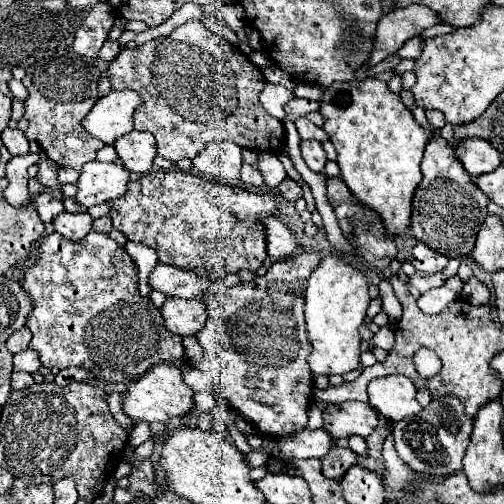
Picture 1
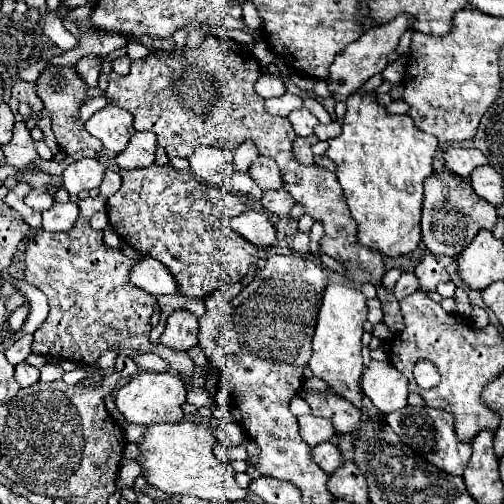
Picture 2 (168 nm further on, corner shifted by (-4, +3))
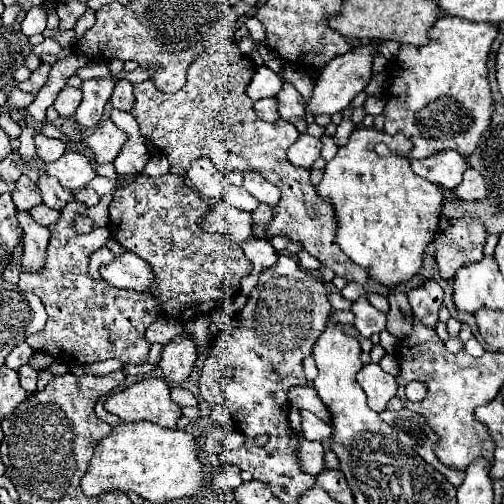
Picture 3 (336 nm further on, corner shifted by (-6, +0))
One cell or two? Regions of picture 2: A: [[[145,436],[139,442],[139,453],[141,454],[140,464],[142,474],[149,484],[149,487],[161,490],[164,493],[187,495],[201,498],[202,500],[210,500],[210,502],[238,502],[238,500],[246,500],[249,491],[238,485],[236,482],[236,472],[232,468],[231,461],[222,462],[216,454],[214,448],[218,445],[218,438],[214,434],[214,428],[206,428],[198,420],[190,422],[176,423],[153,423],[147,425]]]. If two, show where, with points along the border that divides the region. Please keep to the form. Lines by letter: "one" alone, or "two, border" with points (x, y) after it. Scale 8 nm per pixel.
A: one

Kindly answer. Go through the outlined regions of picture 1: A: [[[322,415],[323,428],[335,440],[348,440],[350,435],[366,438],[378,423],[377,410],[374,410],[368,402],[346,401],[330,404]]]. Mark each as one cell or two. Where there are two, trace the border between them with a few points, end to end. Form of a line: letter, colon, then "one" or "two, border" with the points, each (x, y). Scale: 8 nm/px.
A: one

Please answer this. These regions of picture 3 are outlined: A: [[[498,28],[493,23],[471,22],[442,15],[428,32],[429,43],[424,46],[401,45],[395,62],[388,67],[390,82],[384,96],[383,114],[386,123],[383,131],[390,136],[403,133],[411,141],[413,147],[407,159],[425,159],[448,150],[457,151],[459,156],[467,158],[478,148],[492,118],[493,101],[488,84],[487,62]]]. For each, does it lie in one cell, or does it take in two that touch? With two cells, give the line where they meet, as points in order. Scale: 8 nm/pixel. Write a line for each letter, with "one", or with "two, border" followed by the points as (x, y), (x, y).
A: one

